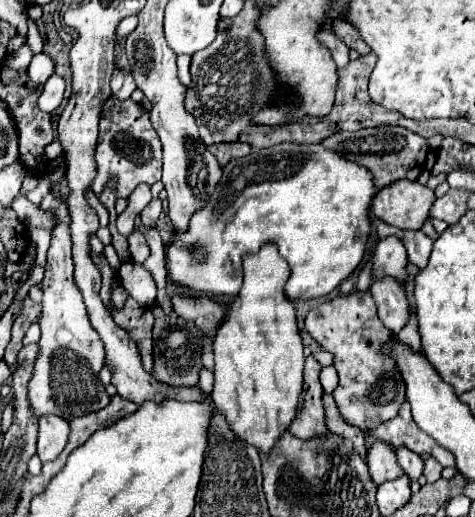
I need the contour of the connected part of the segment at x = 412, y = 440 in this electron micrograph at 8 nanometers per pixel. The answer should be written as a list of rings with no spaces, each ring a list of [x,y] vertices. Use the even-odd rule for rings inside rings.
[[[404,402],[398,416],[380,424],[378,428],[374,430],[366,430],[364,432],[364,444],[366,444],[366,450],[370,450],[370,446],[376,442],[376,440],[382,440],[386,442],[394,452],[400,448],[400,446],[406,446],[408,450],[424,456],[432,456],[436,458],[442,466],[454,466],[456,460],[454,460],[454,454],[450,454],[448,448],[436,444],[434,438],[430,438],[428,434],[424,434],[416,422],[412,420],[412,414],[410,414],[410,404]]]

